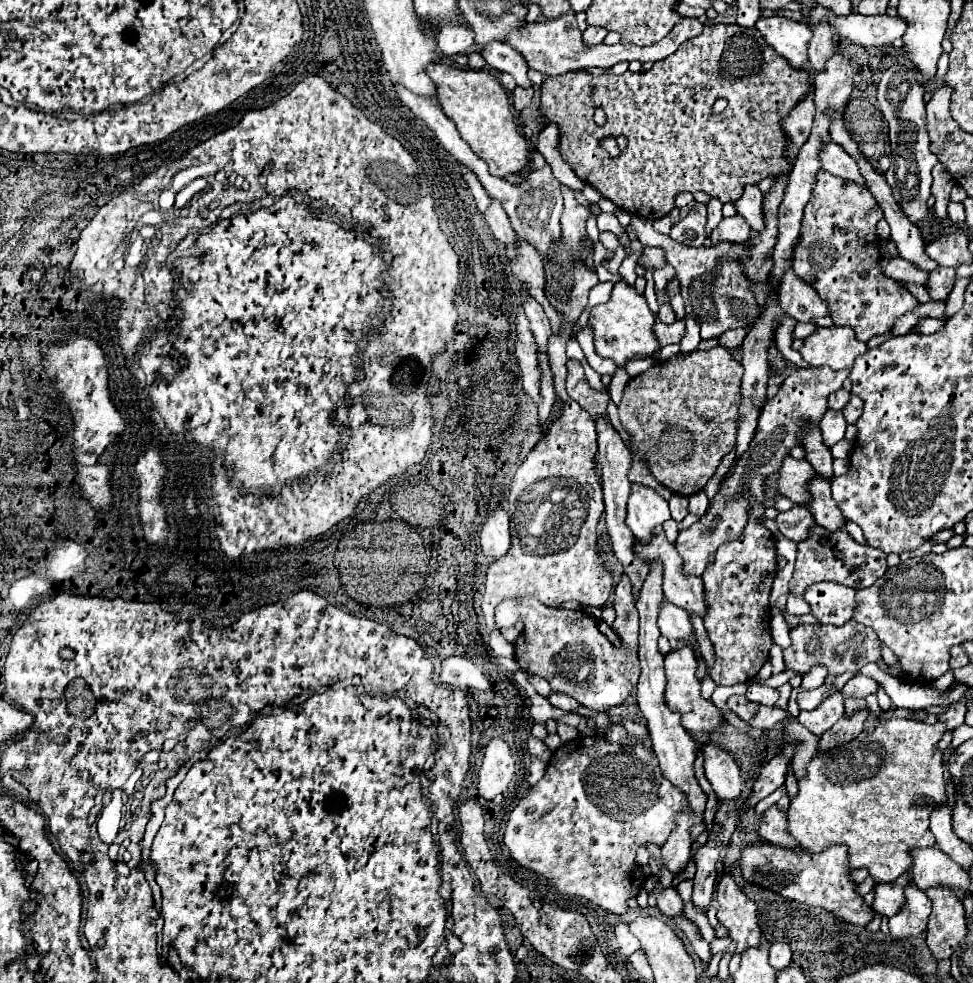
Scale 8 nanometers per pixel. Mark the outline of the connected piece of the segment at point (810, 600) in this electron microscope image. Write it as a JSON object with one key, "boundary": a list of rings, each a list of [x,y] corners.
{"boundary":[[[819,582],[807,588],[805,602],[821,624],[841,626],[855,614],[855,590],[835,582]]]}

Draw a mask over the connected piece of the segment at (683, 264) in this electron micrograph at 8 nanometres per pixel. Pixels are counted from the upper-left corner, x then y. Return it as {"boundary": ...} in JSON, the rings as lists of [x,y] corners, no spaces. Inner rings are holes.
{"boundary":[[[633,216],[631,220],[639,240],[645,246],[659,246],[667,254],[667,262],[675,268],[681,282],[681,296],[685,300],[685,314],[695,318],[701,326],[701,338],[719,338],[731,328],[749,328],[749,324],[759,316],[757,296],[751,288],[751,280],[743,272],[743,262],[749,256],[747,244],[721,242],[715,246],[691,248],[675,242],[671,236],[659,234],[653,230],[651,220]]]}

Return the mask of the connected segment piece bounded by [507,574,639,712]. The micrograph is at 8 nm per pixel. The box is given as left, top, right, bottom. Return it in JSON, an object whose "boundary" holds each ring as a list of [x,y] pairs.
{"boundary":[[[627,574],[621,576],[614,588],[613,608],[617,612],[615,632],[623,646],[615,648],[605,634],[597,630],[595,618],[583,610],[555,610],[543,606],[539,600],[507,600],[507,604],[523,618],[525,628],[515,642],[515,658],[523,670],[543,676],[555,692],[569,694],[579,704],[597,712],[607,712],[625,702],[639,678],[639,658],[635,652],[639,634],[639,614],[635,608],[633,586]]]}

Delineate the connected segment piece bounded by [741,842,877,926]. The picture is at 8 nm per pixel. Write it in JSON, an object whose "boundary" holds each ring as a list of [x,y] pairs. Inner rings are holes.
{"boundary":[[[755,842],[741,854],[741,874],[745,880],[779,892],[789,900],[819,906],[857,926],[865,926],[877,916],[873,906],[865,904],[865,898],[857,894],[857,884],[851,880],[849,854],[845,846],[831,846],[821,854],[811,854],[807,850],[783,850],[771,842]]]}

